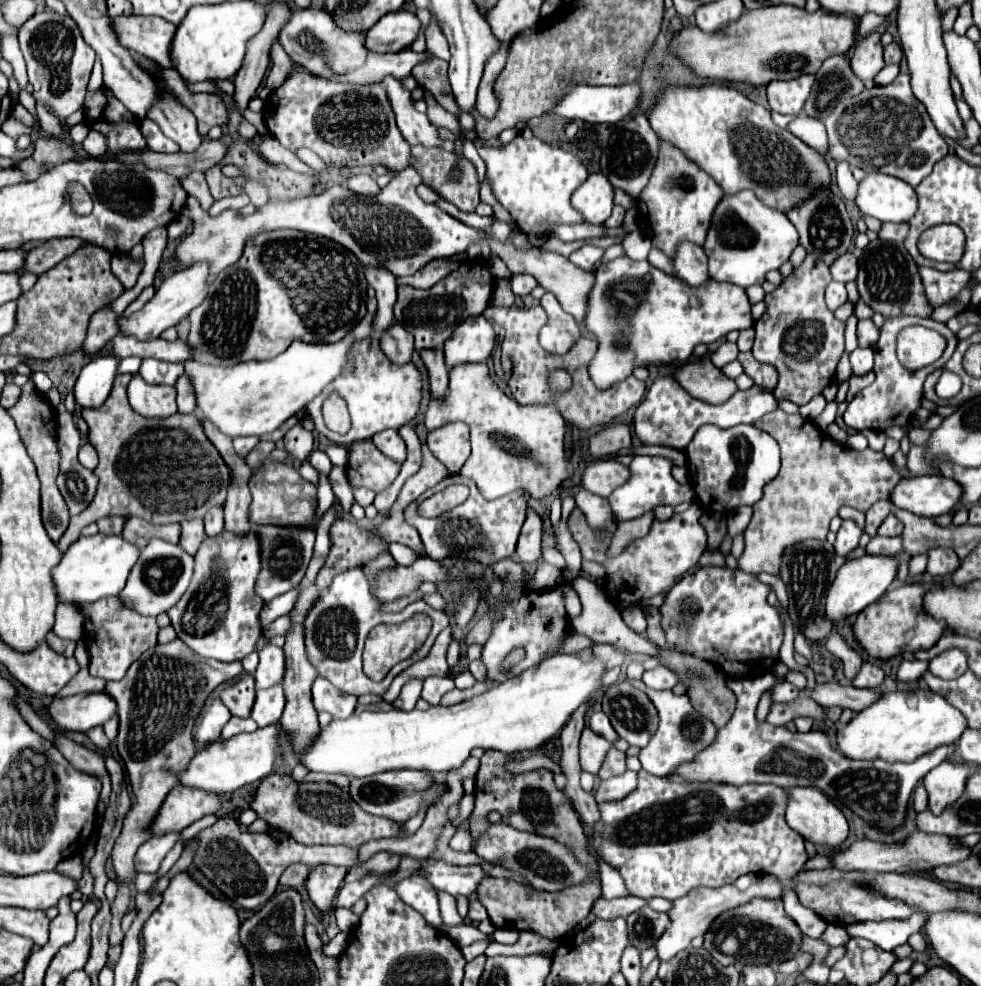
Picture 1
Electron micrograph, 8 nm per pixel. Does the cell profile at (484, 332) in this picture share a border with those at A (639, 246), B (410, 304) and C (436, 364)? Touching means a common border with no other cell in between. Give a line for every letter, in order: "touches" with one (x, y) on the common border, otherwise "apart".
A: apart
B: touches (458, 325)
C: touches (444, 358)

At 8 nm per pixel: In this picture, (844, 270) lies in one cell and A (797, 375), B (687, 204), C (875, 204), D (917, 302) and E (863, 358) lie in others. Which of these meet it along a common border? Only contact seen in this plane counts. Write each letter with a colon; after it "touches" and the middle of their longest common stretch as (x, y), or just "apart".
A: touches (830, 273)
B: apart
C: apart
D: touches (858, 267)
E: apart

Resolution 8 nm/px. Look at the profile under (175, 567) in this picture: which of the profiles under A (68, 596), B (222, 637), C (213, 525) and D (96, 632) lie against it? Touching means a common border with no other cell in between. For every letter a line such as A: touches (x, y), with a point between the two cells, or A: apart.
A: touches (130, 571)
B: touches (187, 586)
C: apart
D: touches (133, 609)

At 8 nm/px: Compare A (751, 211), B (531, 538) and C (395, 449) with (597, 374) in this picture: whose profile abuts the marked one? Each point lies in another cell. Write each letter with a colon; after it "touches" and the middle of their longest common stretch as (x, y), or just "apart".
A: touches (728, 282)
B: apart
C: apart

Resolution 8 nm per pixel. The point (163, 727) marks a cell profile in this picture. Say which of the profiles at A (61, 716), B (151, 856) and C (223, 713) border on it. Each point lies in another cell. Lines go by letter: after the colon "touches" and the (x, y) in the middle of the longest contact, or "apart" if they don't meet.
A: touches (113, 699)
B: touches (135, 854)
C: touches (193, 734)

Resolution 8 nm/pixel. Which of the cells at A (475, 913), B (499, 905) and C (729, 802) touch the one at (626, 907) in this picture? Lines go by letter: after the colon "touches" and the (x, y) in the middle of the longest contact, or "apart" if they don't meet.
A: apart
B: touches (593, 902)
C: touches (637, 896)

